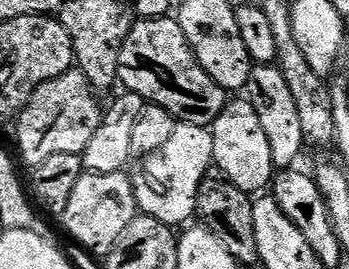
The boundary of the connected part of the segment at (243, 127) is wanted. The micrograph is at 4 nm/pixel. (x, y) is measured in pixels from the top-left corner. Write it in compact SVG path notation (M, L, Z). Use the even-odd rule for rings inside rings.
M250 100L242 101L228 101L221 116L217 116L209 129L213 136L214 165L218 173L246 194L255 196L272 185L277 167L273 160L273 148L269 148L269 136L265 136L265 128L261 128L261 119Z

